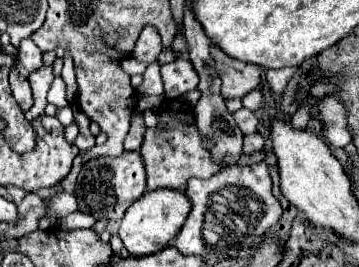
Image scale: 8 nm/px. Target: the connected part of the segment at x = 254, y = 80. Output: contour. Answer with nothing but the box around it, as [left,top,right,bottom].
[210,45,262,99]

